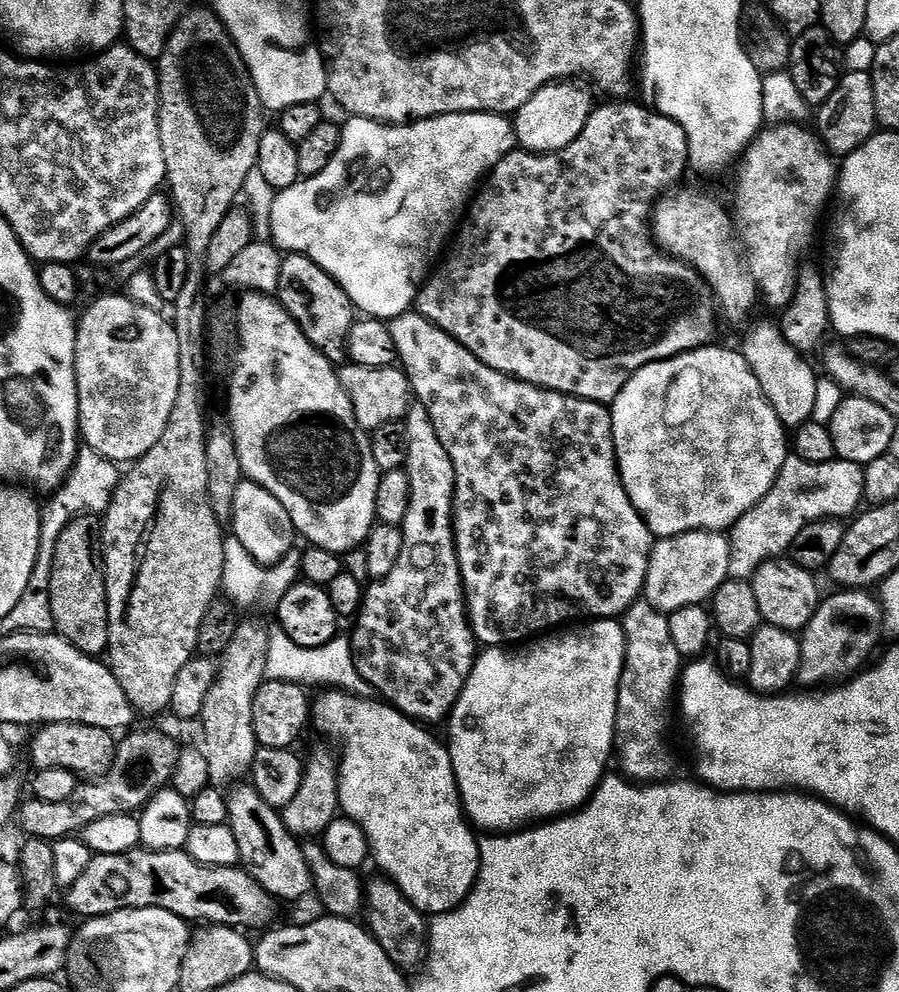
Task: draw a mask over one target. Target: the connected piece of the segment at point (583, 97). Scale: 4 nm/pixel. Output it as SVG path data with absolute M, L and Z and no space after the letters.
M557 82L548 84L530 102L520 107L514 116L514 131L516 144L528 154L547 154L557 152L570 142L574 142L582 134L593 113L592 96L584 88L579 88L576 82Z

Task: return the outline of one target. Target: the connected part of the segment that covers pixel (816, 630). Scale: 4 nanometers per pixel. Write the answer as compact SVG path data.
M827 602L821 603L810 622L804 627L799 637L801 646L801 660L798 680L804 684L828 684L843 681L853 674L859 673L865 667L864 658L872 644L872 636L855 628L842 613Z

